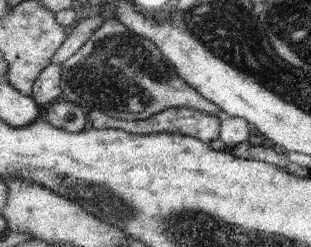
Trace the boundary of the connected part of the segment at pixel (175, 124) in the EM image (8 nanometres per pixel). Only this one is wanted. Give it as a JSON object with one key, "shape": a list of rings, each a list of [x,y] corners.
{"shape":[[[187,107],[168,108],[154,116],[134,121],[108,117],[108,115],[98,110],[90,110],[86,113],[86,116],[90,118],[90,125],[92,125],[92,128],[94,129],[121,129],[128,133],[136,133],[136,135],[148,135],[162,132],[169,134],[184,134],[185,136],[199,138],[201,142],[211,146],[212,150],[222,151],[225,146],[225,143],[220,141],[219,138],[219,123],[223,116],[213,116],[212,114],[207,114],[200,110]]]}

